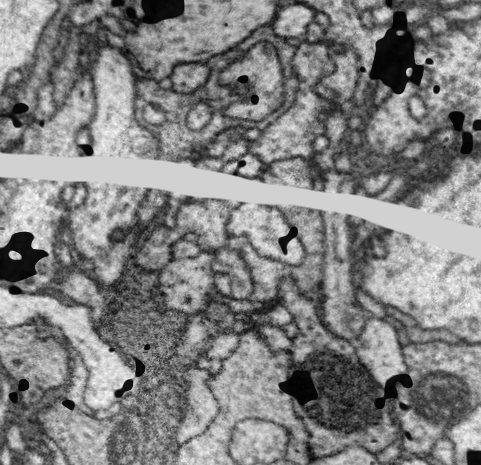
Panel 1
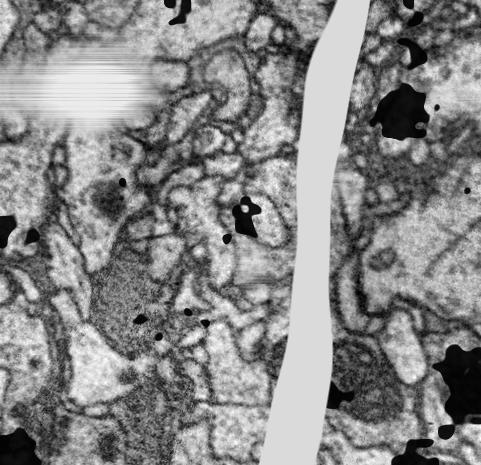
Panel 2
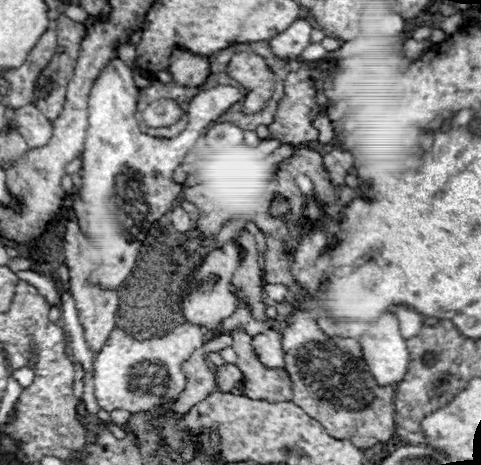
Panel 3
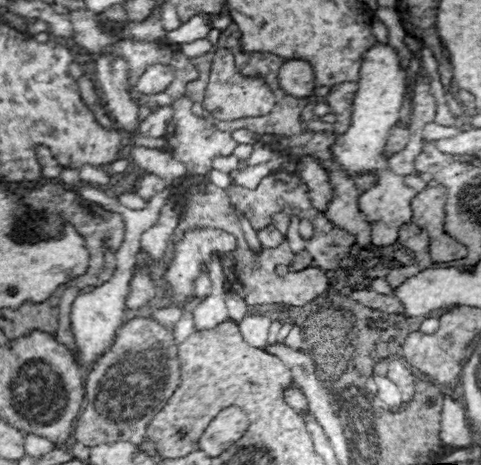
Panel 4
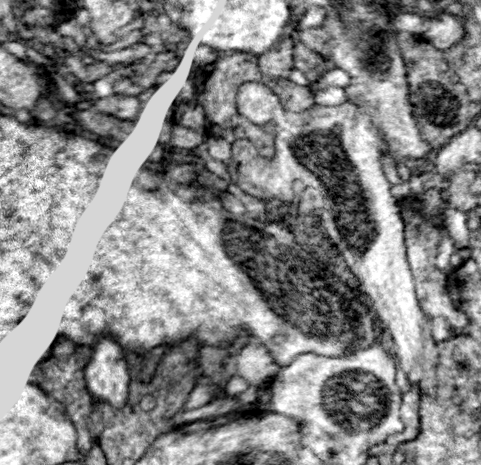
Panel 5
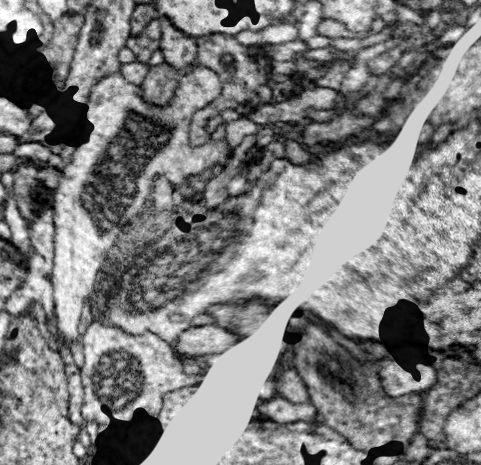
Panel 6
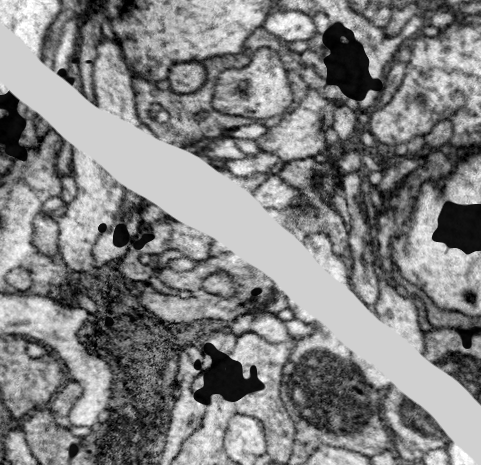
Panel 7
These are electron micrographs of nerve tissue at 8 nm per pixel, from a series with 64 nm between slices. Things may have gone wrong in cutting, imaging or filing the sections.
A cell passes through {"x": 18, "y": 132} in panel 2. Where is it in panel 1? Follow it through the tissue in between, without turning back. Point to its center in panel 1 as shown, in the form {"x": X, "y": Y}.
{"x": 46, "y": 109}

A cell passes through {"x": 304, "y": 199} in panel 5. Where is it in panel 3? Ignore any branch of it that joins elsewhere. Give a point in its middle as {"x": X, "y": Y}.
{"x": 180, "y": 218}

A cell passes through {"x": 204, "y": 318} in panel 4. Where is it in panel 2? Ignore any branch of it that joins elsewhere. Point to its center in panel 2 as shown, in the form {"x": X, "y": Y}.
{"x": 249, "y": 340}

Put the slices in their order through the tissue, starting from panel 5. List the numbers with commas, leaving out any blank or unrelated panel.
5, 6, 3, 2, 1, 7, 4

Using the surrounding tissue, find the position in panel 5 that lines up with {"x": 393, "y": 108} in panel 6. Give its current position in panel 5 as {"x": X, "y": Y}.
{"x": 67, "y": 110}

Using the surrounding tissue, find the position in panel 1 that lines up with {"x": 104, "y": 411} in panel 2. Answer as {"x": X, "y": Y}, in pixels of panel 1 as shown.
{"x": 120, "y": 417}

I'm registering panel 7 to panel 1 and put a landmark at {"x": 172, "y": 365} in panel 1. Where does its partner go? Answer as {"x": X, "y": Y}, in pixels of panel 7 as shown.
{"x": 166, "y": 370}

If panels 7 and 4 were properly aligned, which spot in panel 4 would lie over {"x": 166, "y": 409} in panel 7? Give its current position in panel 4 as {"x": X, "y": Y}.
{"x": 315, "y": 388}

